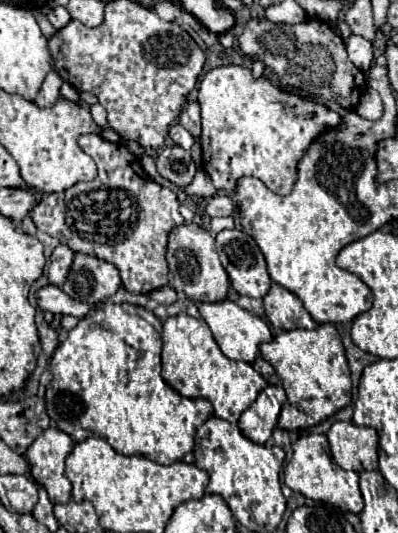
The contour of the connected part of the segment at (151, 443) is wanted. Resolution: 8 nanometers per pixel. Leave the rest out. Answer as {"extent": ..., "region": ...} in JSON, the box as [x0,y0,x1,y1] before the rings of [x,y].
{"extent":[47,302,213,464],"region":[[[101,302],[57,346],[51,358],[53,380],[47,386],[47,414],[77,442],[97,436],[107,440],[121,454],[139,454],[157,464],[173,464],[193,450],[197,426],[211,414],[213,406],[205,398],[185,398],[175,392],[159,374],[161,370],[161,320],[135,304]]]}

